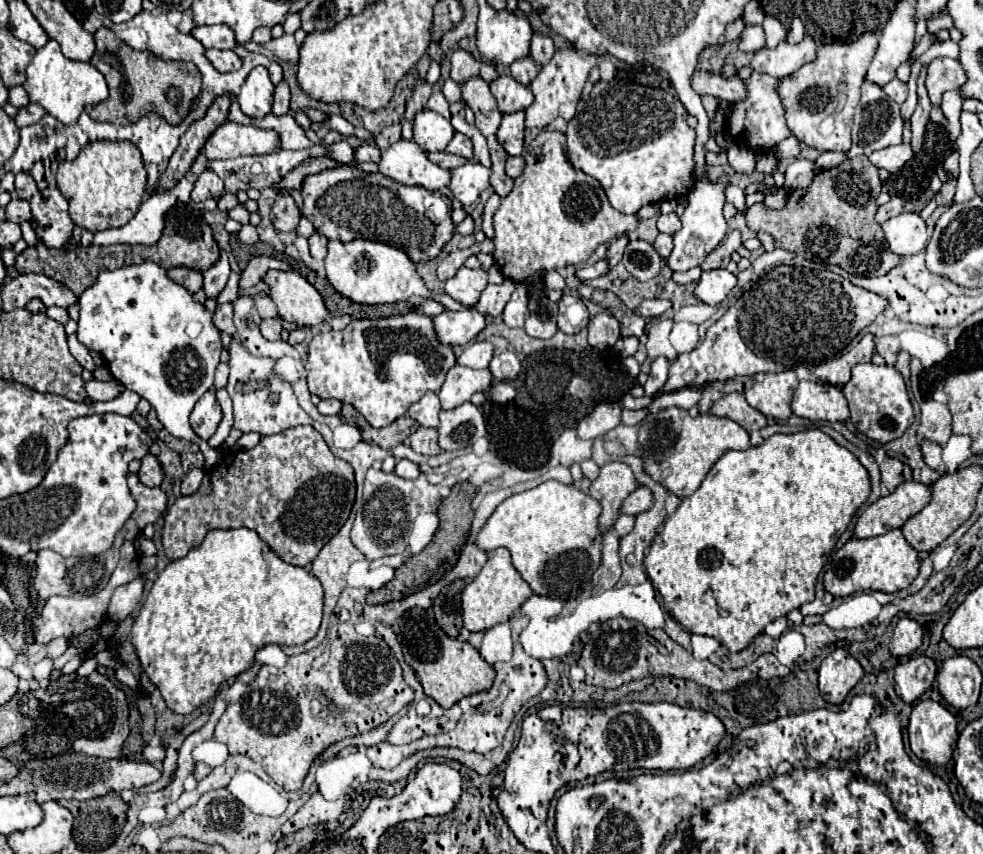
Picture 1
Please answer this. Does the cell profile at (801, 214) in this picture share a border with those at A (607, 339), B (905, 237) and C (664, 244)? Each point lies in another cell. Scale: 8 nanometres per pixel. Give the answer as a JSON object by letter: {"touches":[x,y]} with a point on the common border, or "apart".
{"A":"apart","B":{"touches":[888,244]},"C":"apart"}

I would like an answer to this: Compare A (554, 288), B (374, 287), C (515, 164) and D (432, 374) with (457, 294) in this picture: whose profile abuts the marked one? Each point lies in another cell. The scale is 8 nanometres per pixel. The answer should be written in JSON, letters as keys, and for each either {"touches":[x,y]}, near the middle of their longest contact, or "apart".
{"A":"apart","B":{"touches":[457,301]},"C":"apart","D":"apart"}

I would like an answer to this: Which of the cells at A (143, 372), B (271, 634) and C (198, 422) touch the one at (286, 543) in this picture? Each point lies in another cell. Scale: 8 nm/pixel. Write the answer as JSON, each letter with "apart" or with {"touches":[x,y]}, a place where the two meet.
{"A":{"touches":[213,465]},"B":{"touches":[257,534]},"C":"apart"}

